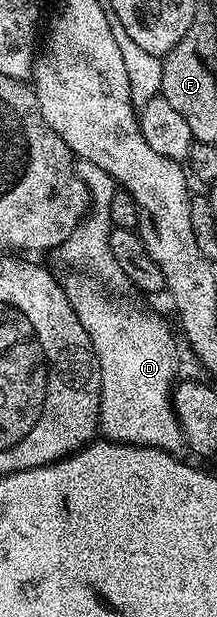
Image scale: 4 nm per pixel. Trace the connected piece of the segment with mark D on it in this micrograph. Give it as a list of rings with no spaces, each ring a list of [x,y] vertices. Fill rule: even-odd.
[[[76,160],[75,171],[77,179],[85,185],[87,193],[91,196],[91,204],[87,207],[83,222],[69,235],[69,239],[65,239],[65,243],[59,246],[57,256],[75,272],[61,277],[61,284],[67,291],[67,298],[77,319],[81,319],[81,327],[85,327],[85,335],[89,335],[91,350],[99,361],[99,424],[102,436],[109,441],[120,441],[123,445],[144,445],[166,453],[182,454],[185,449],[183,432],[175,408],[171,406],[171,394],[177,384],[175,372],[179,369],[179,349],[175,346],[175,337],[171,334],[170,327],[157,314],[146,313],[127,301],[118,301],[107,294],[107,289],[99,277],[120,276],[117,263],[113,259],[113,251],[109,251],[109,235],[113,228],[109,219],[109,203],[113,203],[117,186],[108,173],[97,167],[97,163]]]

